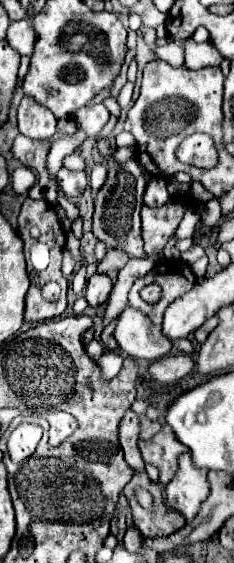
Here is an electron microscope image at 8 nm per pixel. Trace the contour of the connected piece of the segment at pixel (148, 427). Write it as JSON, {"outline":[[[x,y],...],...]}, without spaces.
{"outline":[[[141,414],[139,420],[141,420],[141,438],[143,438],[143,440],[149,440],[153,434],[157,434],[157,432],[161,430],[161,424],[147,420],[145,414]]]}

